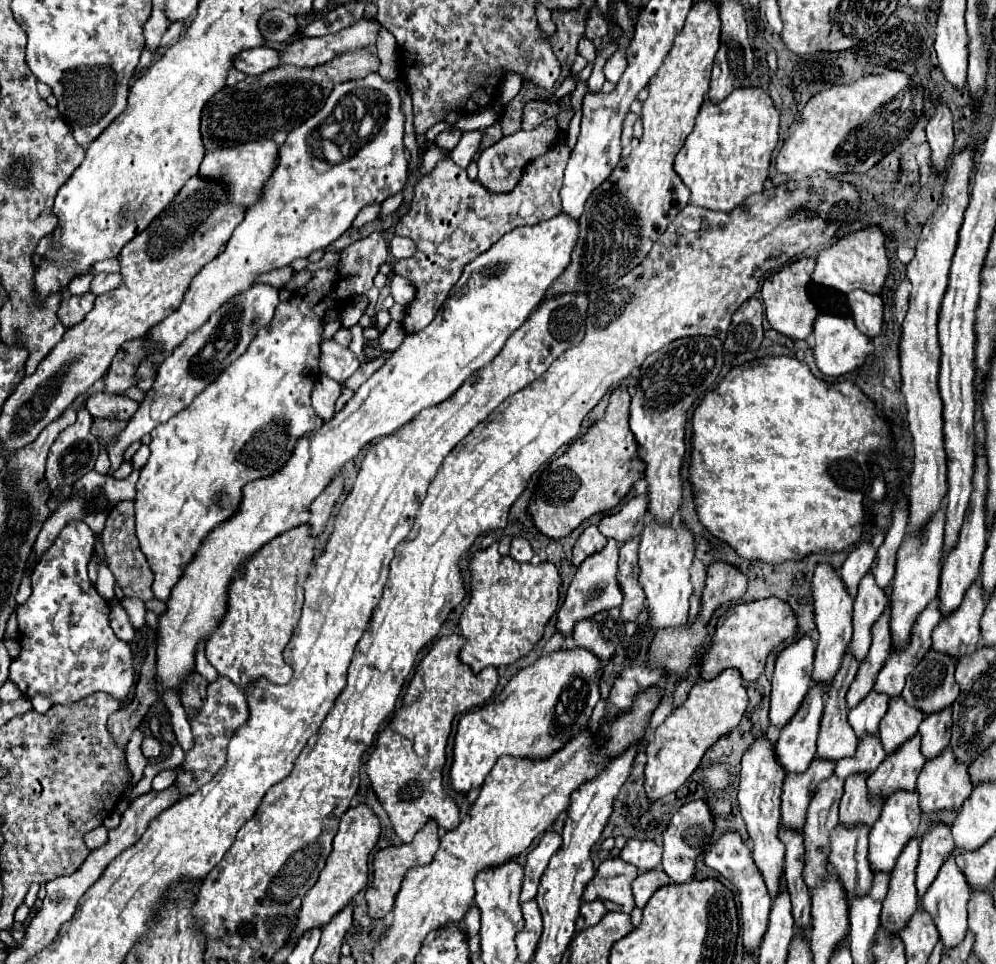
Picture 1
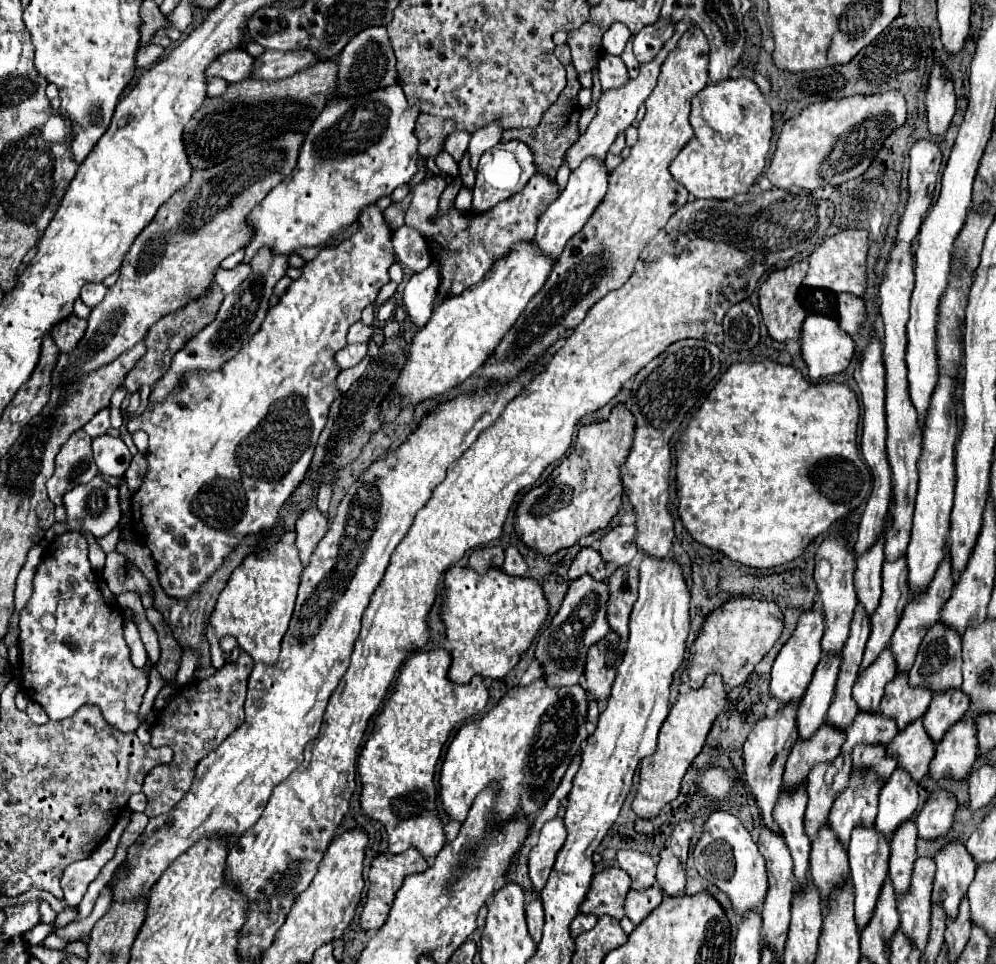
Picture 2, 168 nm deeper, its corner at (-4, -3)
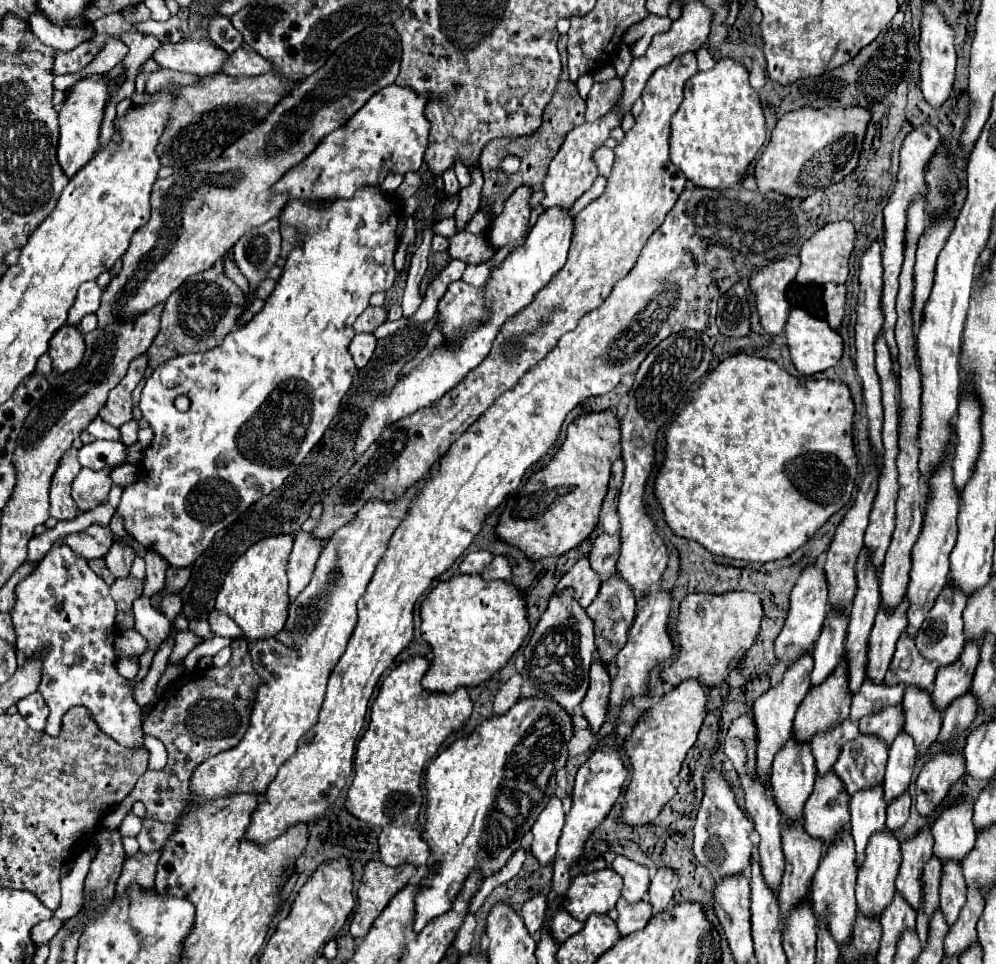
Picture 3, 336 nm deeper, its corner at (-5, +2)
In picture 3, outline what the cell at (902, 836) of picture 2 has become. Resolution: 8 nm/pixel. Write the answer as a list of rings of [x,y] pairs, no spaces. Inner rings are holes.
[[[902,793],[900,797],[896,797],[894,801],[888,803],[888,809],[886,809],[886,829],[888,831],[900,829],[908,821],[908,813],[910,813],[910,795]]]

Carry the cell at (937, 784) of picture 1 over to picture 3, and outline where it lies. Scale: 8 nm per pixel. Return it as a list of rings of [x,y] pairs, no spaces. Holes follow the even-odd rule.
[[[972,691],[964,693],[962,697],[956,697],[956,701],[952,701],[946,711],[942,713],[942,729],[940,729],[940,741],[954,741],[954,737],[958,733],[962,733],[964,729],[970,727],[970,723],[974,721],[978,711],[978,703],[976,697],[972,695]]]

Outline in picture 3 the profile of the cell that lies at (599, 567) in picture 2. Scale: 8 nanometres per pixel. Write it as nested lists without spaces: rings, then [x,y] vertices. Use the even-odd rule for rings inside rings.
[[[582,557],[576,561],[576,565],[558,581],[554,595],[562,593],[564,589],[574,591],[574,599],[580,603],[580,607],[588,607],[600,589],[600,577],[598,573],[592,573],[592,567],[588,565],[588,559]]]

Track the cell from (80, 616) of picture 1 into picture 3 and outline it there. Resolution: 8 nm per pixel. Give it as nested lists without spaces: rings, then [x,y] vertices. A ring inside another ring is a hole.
[[[60,545],[52,547],[52,551],[34,567],[34,571],[16,585],[14,593],[16,603],[10,609],[10,615],[16,633],[16,649],[28,657],[34,651],[44,649],[44,669],[38,687],[38,691],[44,695],[44,701],[50,707],[50,717],[44,731],[52,737],[58,737],[64,713],[70,707],[82,705],[88,709],[96,725],[118,745],[126,749],[142,749],[144,747],[142,707],[132,699],[134,687],[126,685],[126,679],[118,675],[114,643],[108,641],[108,633],[114,631],[114,613],[116,613],[116,605],[110,597],[110,587],[88,567],[86,559],[76,557],[66,545]]]

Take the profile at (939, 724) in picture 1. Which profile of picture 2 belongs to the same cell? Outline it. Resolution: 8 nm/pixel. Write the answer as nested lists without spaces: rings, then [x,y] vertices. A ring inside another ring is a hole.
[[[949,690],[947,694],[933,694],[931,706],[923,716],[923,726],[929,738],[939,744],[947,730],[957,724],[967,712],[967,696],[961,690]]]

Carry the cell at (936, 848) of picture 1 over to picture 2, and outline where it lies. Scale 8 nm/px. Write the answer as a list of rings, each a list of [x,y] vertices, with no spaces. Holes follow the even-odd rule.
[[[945,790],[935,792],[915,820],[919,828],[919,838],[923,838],[925,842],[933,842],[945,836],[953,826],[955,810],[957,802],[953,796],[949,796]]]

